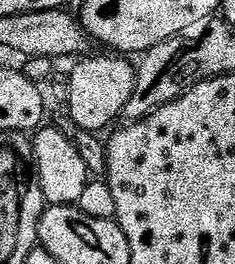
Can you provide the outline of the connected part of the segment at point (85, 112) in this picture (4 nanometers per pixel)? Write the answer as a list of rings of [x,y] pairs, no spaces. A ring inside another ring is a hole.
[[[85,55],[76,62],[73,70],[68,70],[70,99],[67,102],[67,115],[81,129],[100,134],[116,117],[120,118],[127,107],[127,99],[135,91],[137,71],[134,62],[121,55],[93,57]]]

